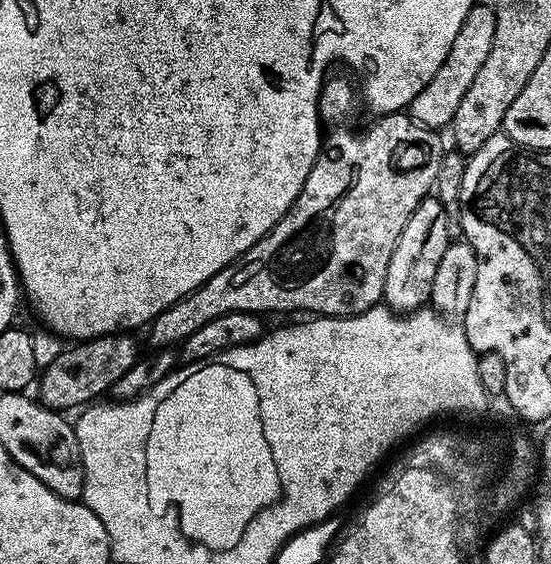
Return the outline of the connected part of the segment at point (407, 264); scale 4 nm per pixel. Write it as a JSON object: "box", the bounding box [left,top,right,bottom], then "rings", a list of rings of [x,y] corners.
{"box":[382,197,453,311],"rings":[[[428,197],[421,201],[421,205],[417,205],[417,209],[413,209],[413,217],[405,221],[405,229],[401,229],[401,237],[397,237],[393,257],[389,257],[389,269],[385,273],[382,302],[392,311],[417,311],[430,304],[437,264],[441,262],[441,256],[453,241],[451,231],[453,227],[447,221],[445,205],[441,205],[439,199]]]}

